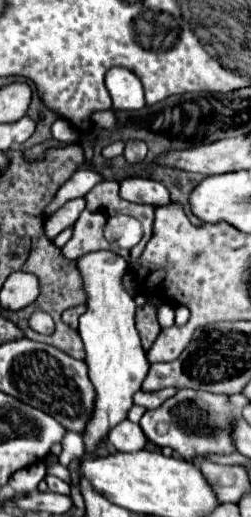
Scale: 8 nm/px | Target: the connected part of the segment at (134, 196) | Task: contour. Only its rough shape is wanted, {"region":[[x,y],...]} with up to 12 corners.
{"region":[[145,177],[123,179],[119,195],[133,203],[169,203],[169,191]]}

